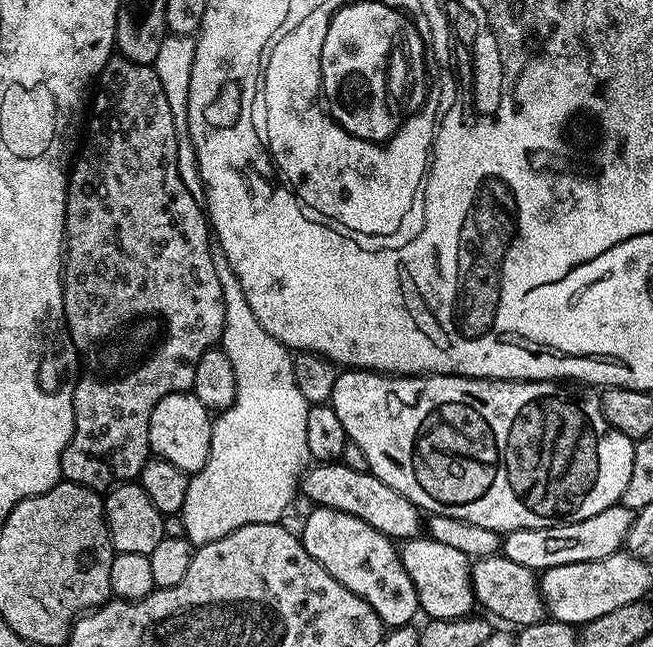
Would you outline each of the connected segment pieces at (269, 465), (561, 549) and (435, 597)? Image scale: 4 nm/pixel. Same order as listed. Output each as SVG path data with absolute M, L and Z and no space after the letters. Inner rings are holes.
M224 266L220 268L220 281L222 282L222 290L224 291L224 335L222 337L222 350L230 358L230 362L236 371L236 401L229 408L223 409L213 419L212 422L212 442L210 446L210 458L201 472L195 473L188 481L188 489L186 490L186 502L184 503L184 535L194 546L209 544L210 542L218 542L218 538L226 538L226 534L230 534L234 530L238 530L242 526L250 526L251 524L279 524L285 518L288 507L292 504L292 499L298 496L298 489L301 479L310 467L312 455L310 454L310 446L307 442L306 424L308 422L308 409L310 407L306 398L302 398L302 390L298 390L298 382L294 382L294 366L292 365L293 353L285 348L279 340L272 337L263 326L258 322L258 318L254 318L254 310L250 310L250 306L244 297L242 286L238 282L238 278L233 274L232 269Z
M621 502L582 522L559 524L553 528L527 528L507 533L502 540L502 554L510 558L510 562L518 562L533 570L547 570L574 562L594 562L612 556L625 547L628 532L635 520L636 512Z
M431 538L405 540L399 545L400 561L410 574L420 598L420 612L433 620L458 619L477 607L476 591L472 589L472 564L462 550L453 550Z

